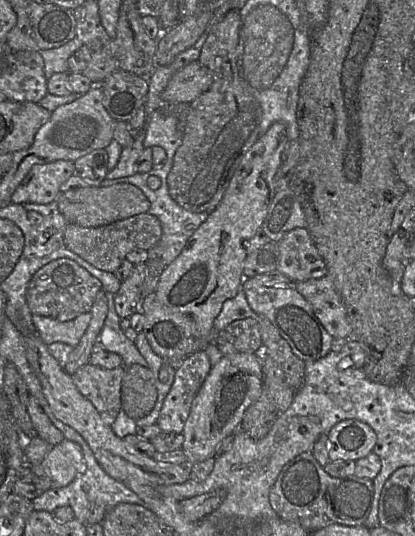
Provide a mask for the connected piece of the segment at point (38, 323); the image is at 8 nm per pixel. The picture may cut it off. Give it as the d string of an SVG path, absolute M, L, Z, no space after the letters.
M89 311L72 320L58 321L43 315L33 314L31 320L36 333L45 344L63 342L75 347L86 332L91 316Z

